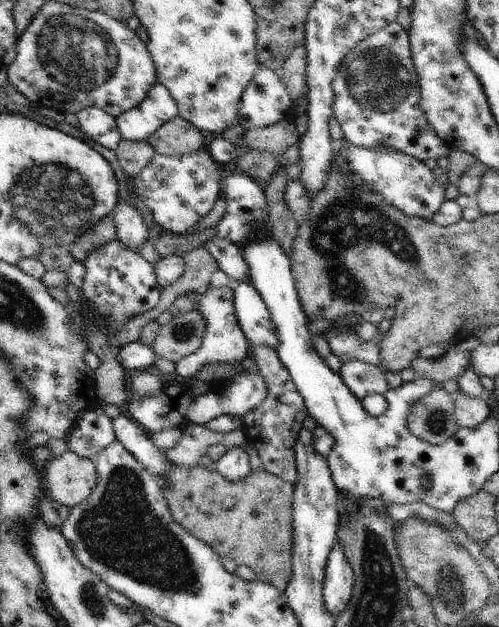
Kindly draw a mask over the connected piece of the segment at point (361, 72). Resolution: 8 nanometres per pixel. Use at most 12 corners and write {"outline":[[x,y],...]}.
{"outline":[[408,31],[341,60],[332,112],[359,148],[421,162],[450,149],[419,108]]}

